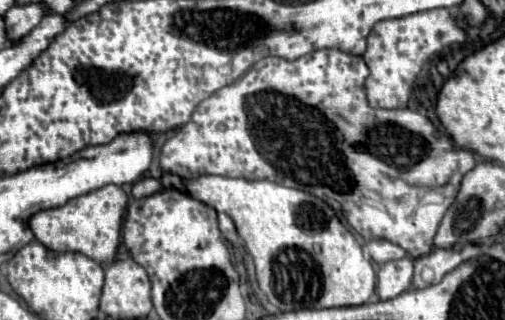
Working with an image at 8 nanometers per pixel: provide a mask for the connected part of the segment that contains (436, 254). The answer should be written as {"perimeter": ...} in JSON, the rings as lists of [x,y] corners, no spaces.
{"perimeter":[[[465,245],[459,251],[455,249],[435,249],[425,257],[419,257],[413,261],[415,273],[411,281],[411,289],[423,289],[433,283],[439,283],[445,273],[453,271],[459,263],[477,257],[483,249],[477,245]]]}

